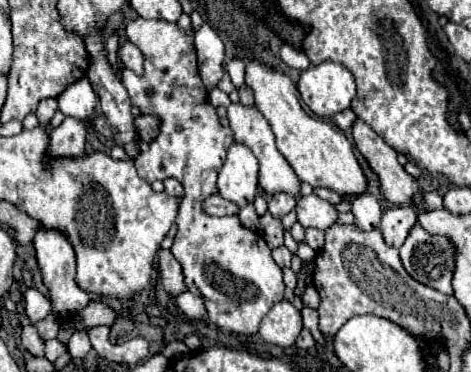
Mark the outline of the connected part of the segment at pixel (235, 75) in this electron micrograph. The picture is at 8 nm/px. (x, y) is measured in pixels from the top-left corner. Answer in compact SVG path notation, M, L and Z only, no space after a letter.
M234 59L226 65L225 69L234 86L240 89L245 83L245 64L239 59Z

